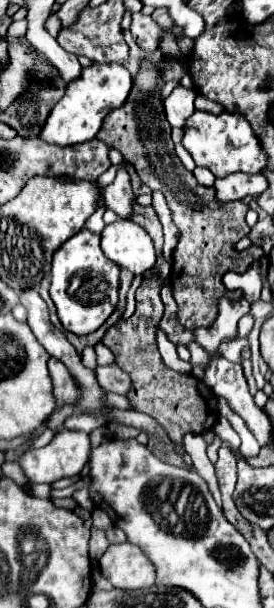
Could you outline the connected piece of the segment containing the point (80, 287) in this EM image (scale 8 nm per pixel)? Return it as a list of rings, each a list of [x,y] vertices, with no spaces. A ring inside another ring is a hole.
[[[81,229],[65,245],[61,245],[61,249],[53,253],[49,293],[57,307],[59,321],[67,331],[77,335],[89,335],[97,331],[115,311],[117,289],[119,289],[119,267],[103,255],[99,247],[99,235]]]

